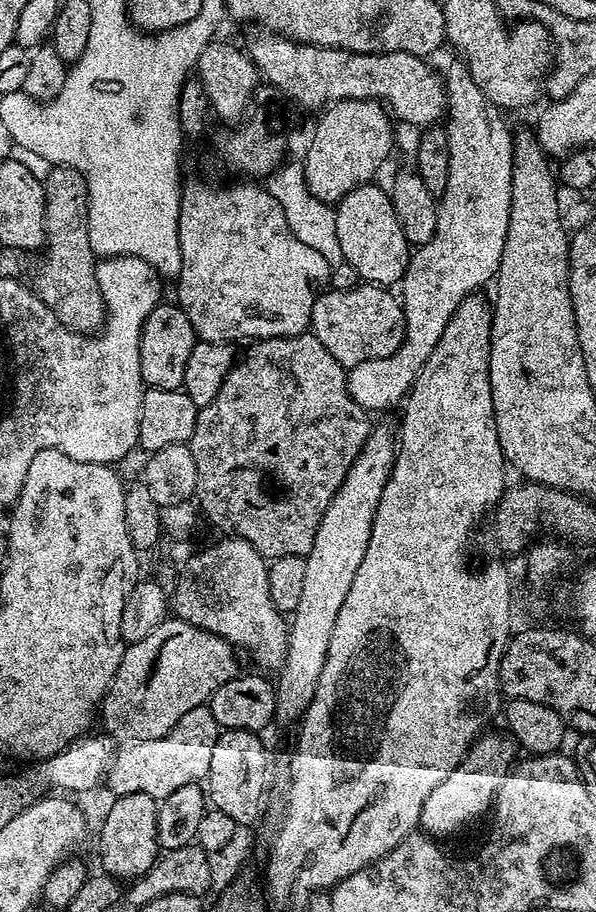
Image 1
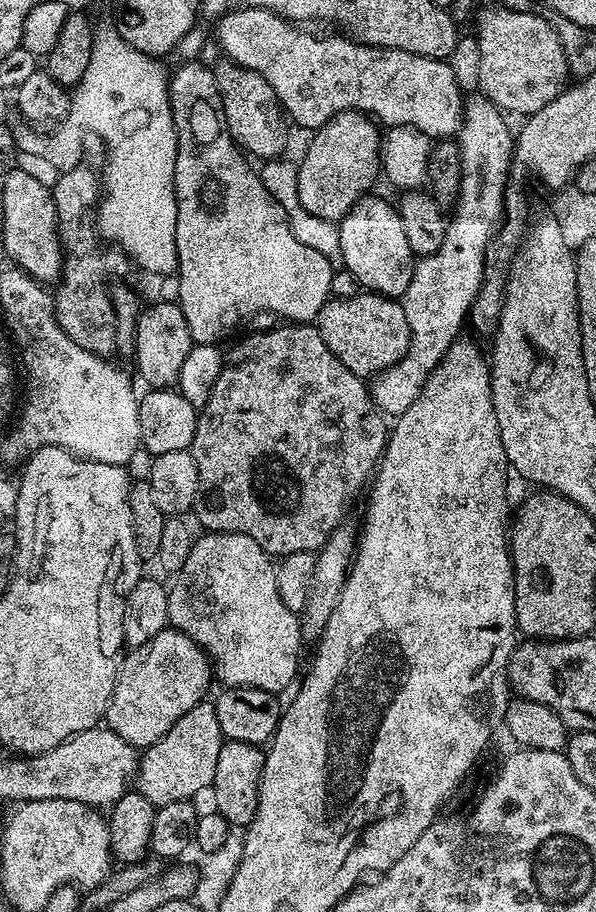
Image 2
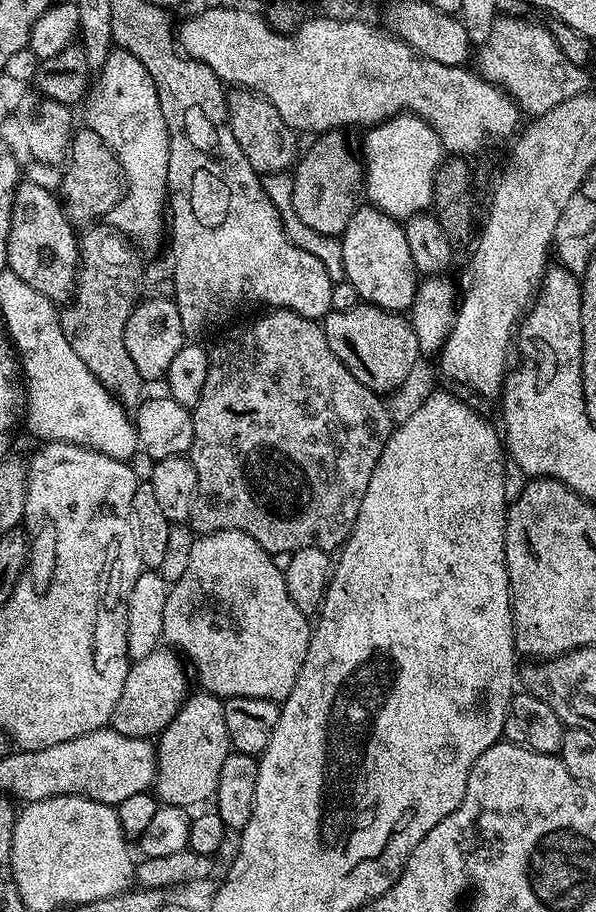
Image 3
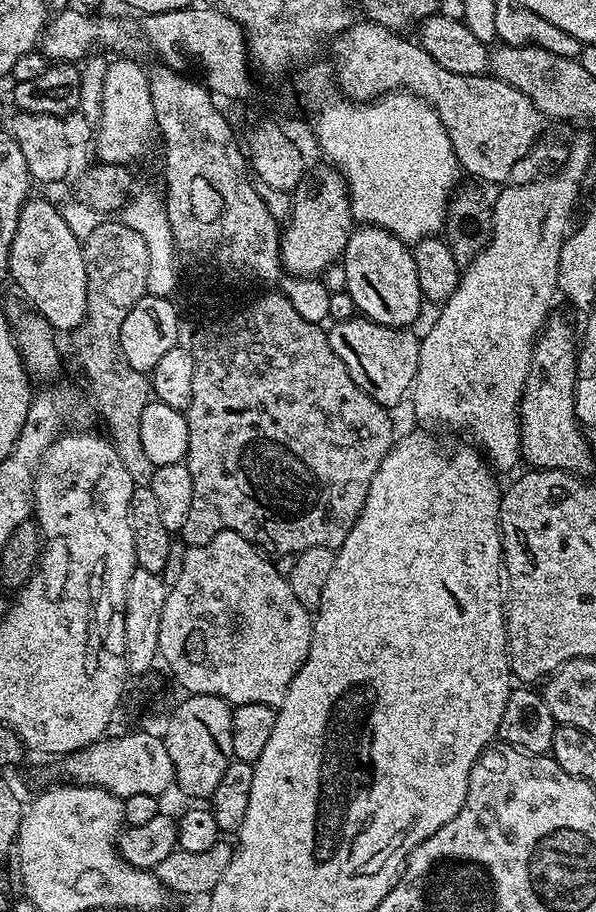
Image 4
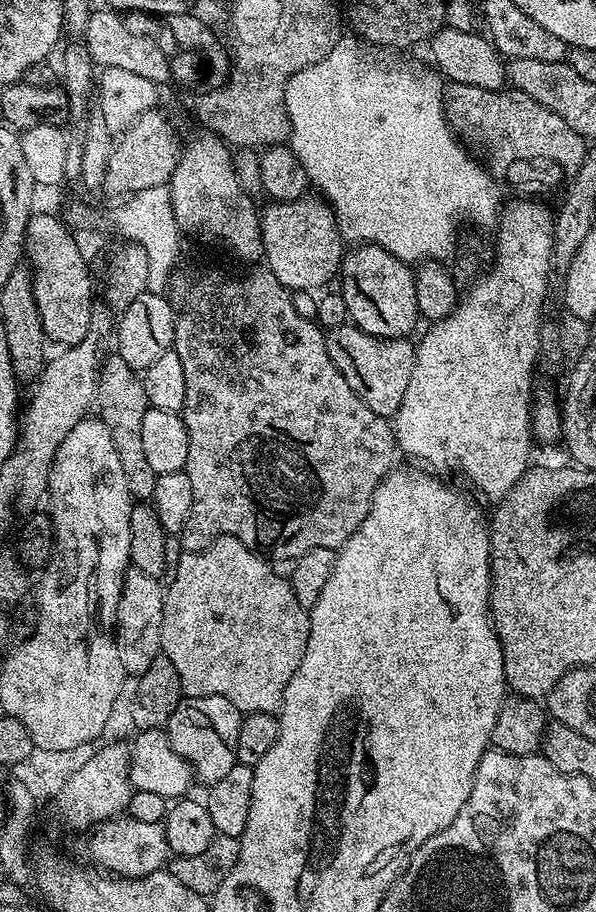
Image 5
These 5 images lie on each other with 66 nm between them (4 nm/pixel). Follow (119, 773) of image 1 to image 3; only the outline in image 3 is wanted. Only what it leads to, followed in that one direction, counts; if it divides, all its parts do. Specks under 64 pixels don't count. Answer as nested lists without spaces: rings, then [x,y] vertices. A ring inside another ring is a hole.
[[[197,691],[185,699],[178,714],[168,727],[160,733],[156,744],[156,782],[154,792],[164,804],[173,804],[185,810],[191,804],[211,801],[216,795],[218,774],[222,772],[222,762],[230,751],[224,703],[221,697],[211,692]]]

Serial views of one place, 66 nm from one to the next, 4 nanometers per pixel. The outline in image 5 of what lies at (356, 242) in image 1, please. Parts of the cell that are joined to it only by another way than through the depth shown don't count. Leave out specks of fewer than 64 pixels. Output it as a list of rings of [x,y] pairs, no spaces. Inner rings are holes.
[[[358,244],[345,251],[338,275],[342,280],[341,296],[346,302],[351,323],[366,334],[374,334],[383,340],[398,340],[409,335],[408,331],[418,321],[416,277],[409,265],[394,258],[394,254],[382,246]]]

